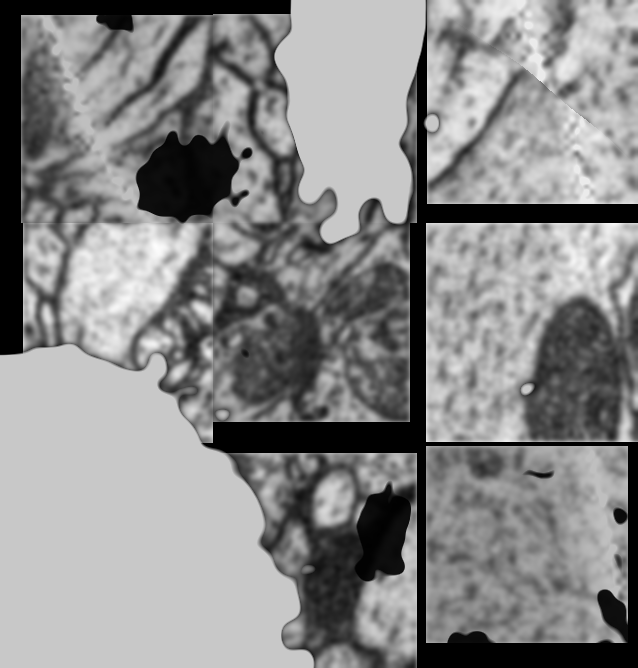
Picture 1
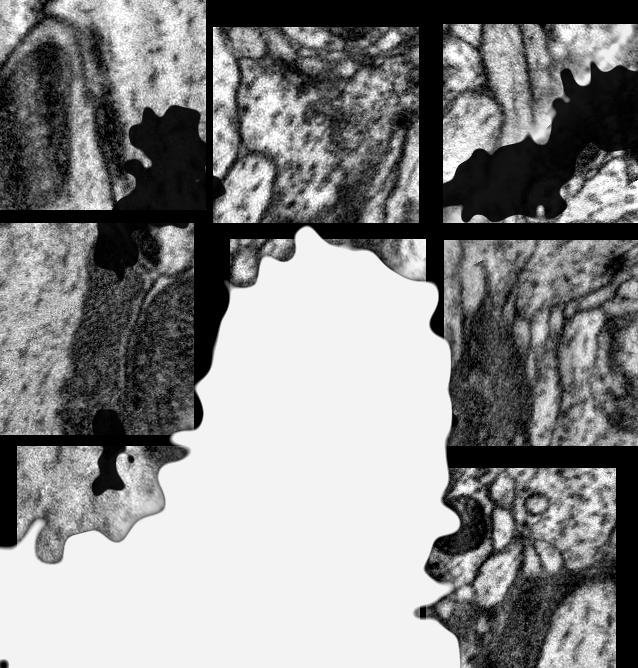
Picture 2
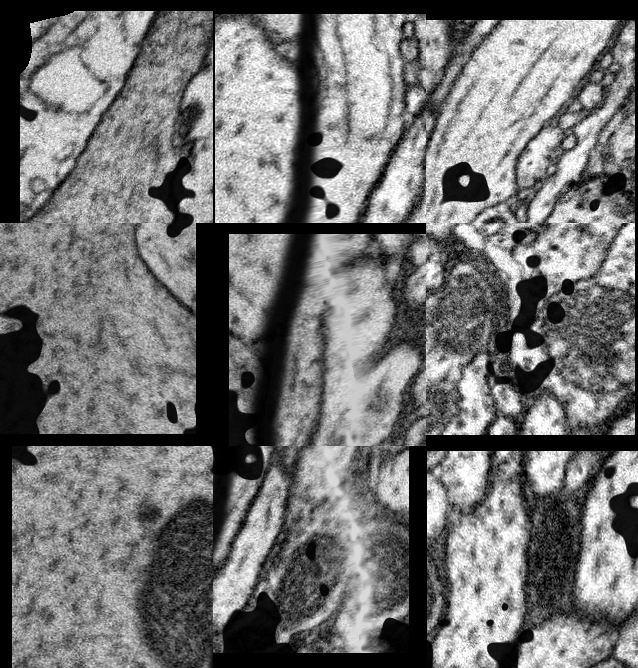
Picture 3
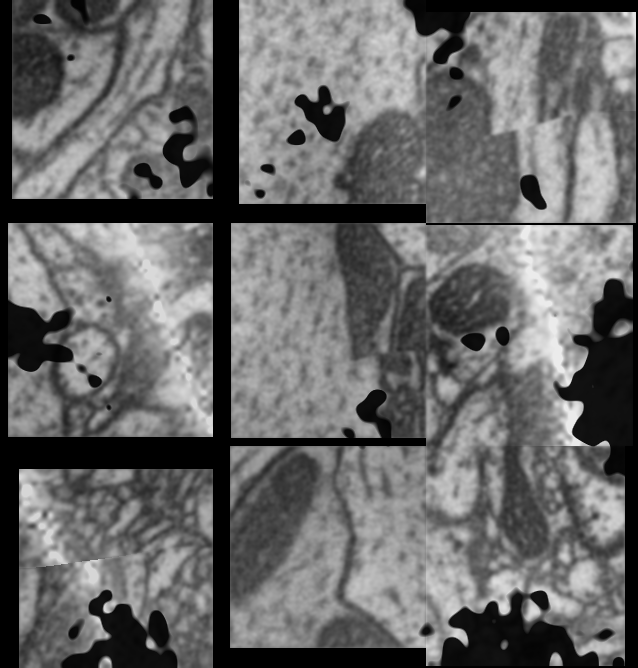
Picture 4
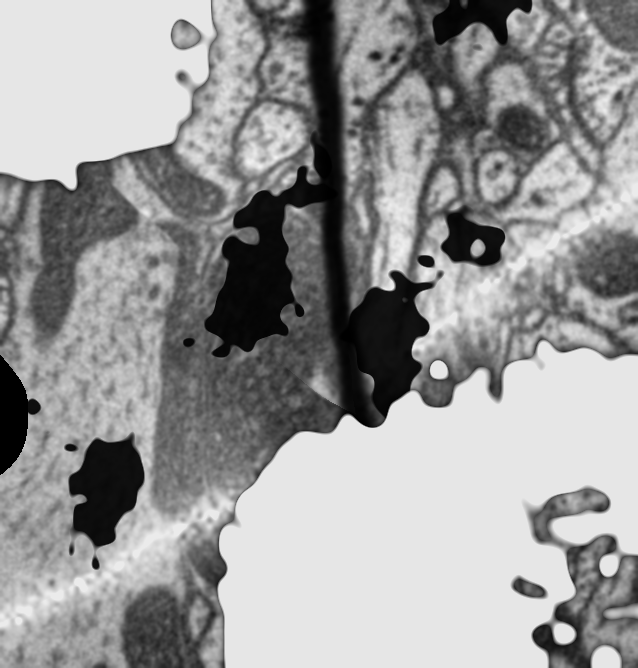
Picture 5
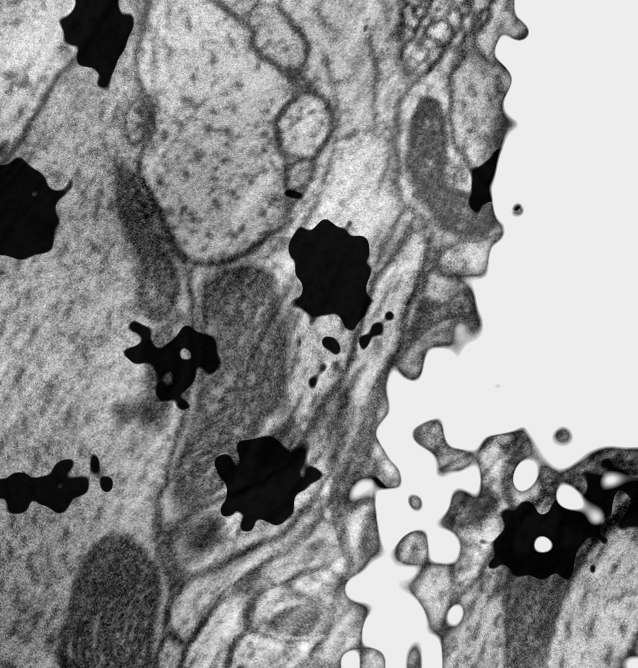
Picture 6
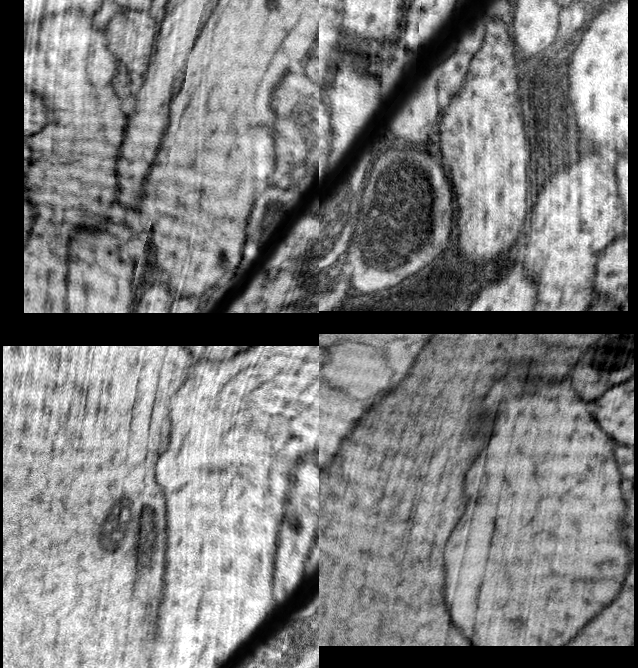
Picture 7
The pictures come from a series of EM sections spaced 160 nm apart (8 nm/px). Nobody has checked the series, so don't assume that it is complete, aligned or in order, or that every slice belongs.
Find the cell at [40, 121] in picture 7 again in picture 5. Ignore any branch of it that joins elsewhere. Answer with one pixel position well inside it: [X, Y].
[273, 135]

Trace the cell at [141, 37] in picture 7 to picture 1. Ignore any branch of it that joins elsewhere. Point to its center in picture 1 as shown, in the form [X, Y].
[43, 247]

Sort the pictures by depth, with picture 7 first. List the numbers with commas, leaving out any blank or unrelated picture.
7, 3, 1, 6, 4, 2, 5

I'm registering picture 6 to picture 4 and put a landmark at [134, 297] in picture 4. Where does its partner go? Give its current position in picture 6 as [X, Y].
[349, 74]

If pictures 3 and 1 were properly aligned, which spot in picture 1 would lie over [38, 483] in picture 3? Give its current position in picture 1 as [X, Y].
[447, 267]

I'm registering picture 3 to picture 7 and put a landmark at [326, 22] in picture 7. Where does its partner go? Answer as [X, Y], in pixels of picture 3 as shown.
[308, 368]

